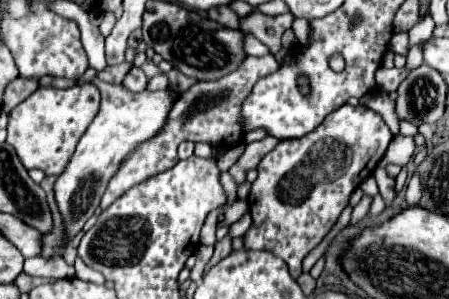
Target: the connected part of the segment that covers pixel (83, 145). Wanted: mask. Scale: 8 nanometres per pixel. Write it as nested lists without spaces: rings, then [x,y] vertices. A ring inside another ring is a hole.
[[[92,82],[102,92],[102,108],[100,114],[94,118],[94,122],[88,126],[88,130],[78,140],[78,146],[70,158],[70,162],[64,168],[64,174],[58,176],[54,184],[54,196],[56,204],[64,222],[64,234],[66,242],[70,242],[86,224],[86,220],[94,214],[96,206],[100,204],[100,198],[106,190],[108,178],[116,172],[116,166],[124,160],[124,154],[130,154],[140,142],[152,138],[164,126],[164,118],[168,116],[168,110],[172,108],[172,98],[168,90],[162,92],[138,92],[132,94],[130,90],[124,90],[124,86],[114,86],[106,82]]]

